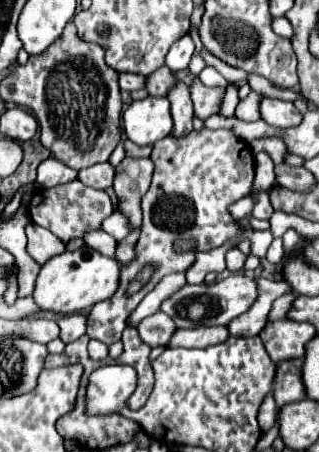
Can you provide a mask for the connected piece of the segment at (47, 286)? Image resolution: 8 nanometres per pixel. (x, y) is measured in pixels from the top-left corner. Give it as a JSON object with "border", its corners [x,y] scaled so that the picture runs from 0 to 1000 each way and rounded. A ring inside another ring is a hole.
{"border":[[[257,546],[245,555],[207,555],[194,564],[150,573],[132,586],[132,600],[113,617],[107,666],[132,688],[163,688],[163,692],[219,697],[238,688],[270,688],[295,679],[295,670],[357,653],[370,635],[370,608],[376,608],[376,582],[364,573],[326,569],[307,555],[288,555],[282,546]]]}

